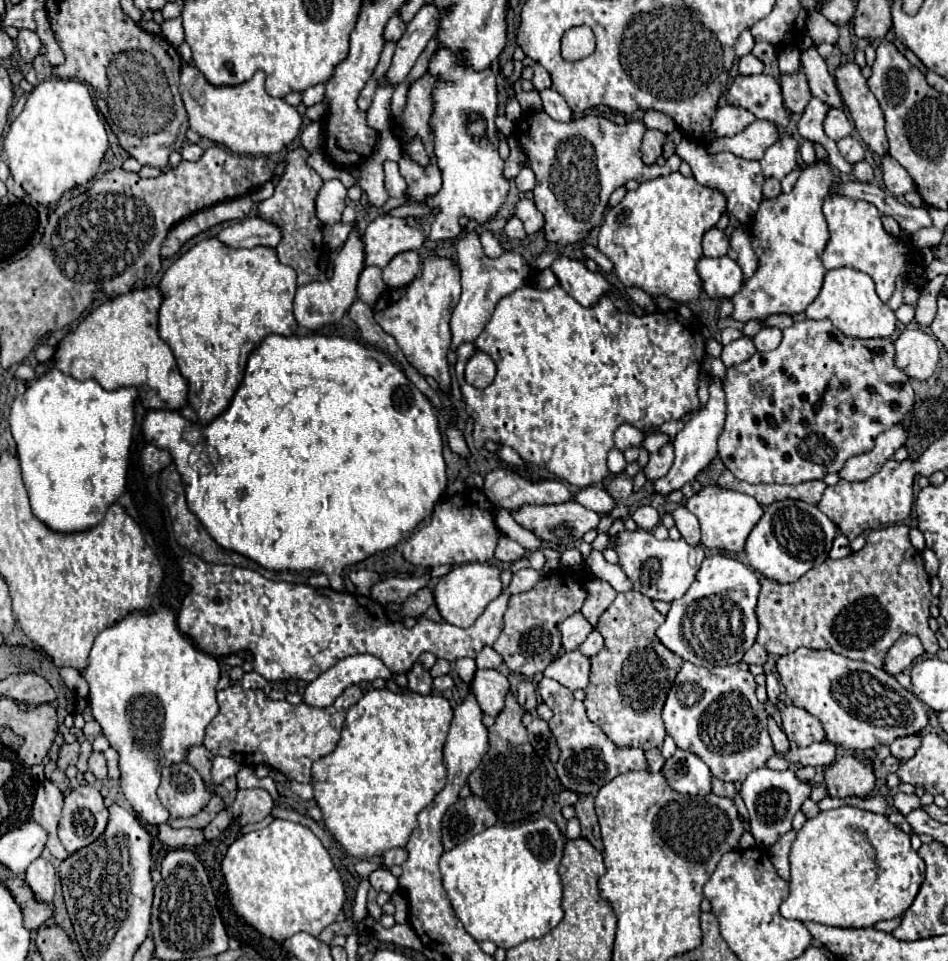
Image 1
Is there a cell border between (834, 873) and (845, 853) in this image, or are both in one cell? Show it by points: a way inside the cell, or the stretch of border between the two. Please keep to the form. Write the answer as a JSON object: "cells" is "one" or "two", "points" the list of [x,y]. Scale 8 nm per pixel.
{"cells":"one","points":[[841,863]]}

